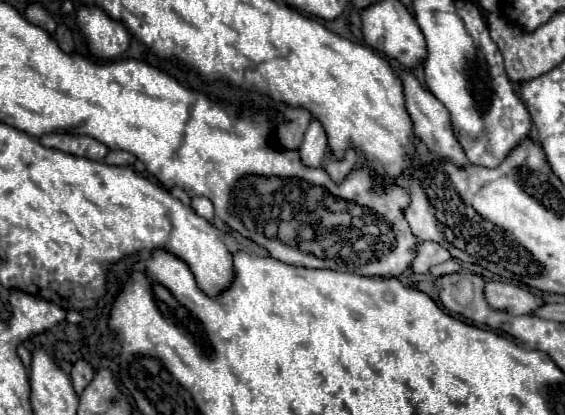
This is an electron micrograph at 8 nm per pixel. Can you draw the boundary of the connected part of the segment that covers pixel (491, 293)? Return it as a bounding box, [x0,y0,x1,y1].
[484,282,542,314]

